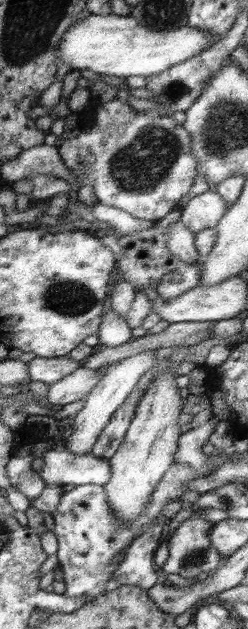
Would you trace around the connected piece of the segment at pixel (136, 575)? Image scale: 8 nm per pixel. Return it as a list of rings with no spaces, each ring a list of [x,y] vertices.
[[[162,517],[153,528],[136,538],[127,548],[122,559],[113,572],[113,579],[122,585],[139,586],[147,589],[162,581],[160,571],[154,562],[154,555],[159,547],[163,533],[163,525],[168,523]]]

